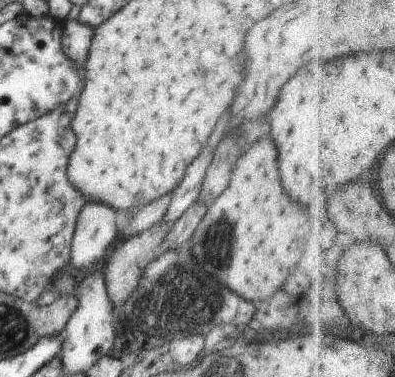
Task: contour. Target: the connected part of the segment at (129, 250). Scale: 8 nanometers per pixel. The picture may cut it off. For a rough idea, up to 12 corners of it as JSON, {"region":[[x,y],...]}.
{"region":[[159,221],[116,244],[103,267],[114,314],[173,226]]}

